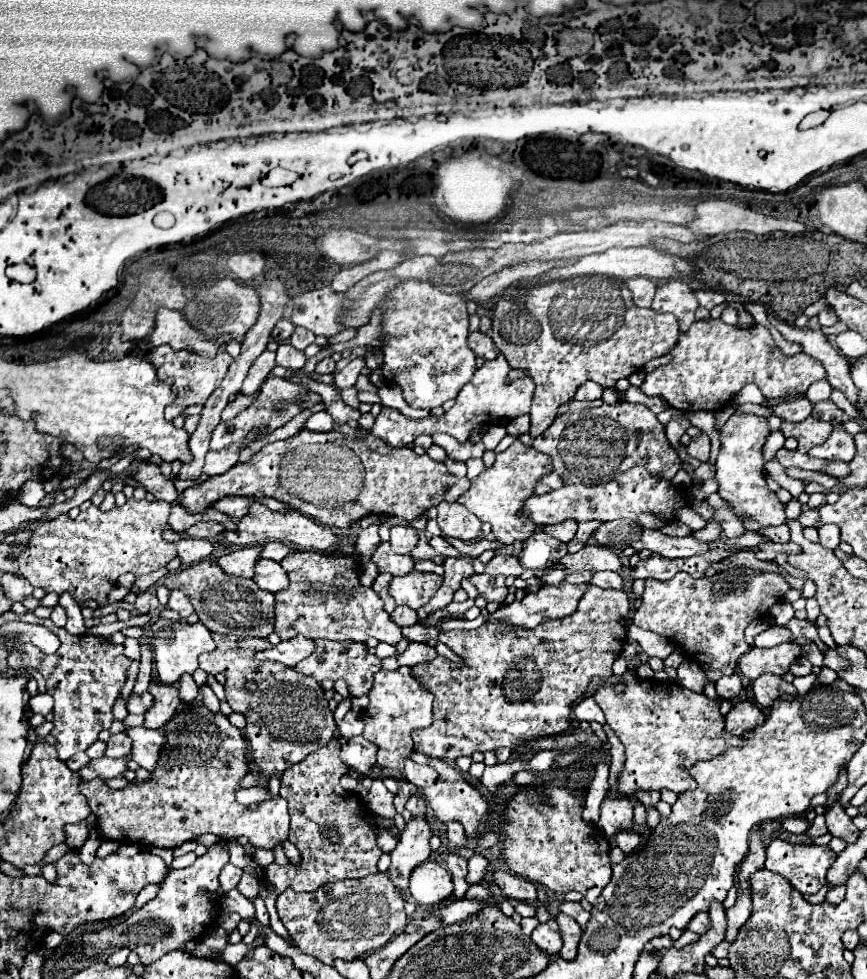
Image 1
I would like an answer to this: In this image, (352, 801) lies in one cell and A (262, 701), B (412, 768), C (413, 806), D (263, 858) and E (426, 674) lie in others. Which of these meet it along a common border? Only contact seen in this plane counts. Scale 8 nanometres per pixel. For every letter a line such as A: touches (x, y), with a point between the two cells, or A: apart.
A: touches (306, 756)
B: apart
C: apart
D: touches (273, 859)
E: apart

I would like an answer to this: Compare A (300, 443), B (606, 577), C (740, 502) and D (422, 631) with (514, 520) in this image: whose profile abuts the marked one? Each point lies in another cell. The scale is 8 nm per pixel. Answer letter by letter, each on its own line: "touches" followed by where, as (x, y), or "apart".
A: touches (465, 491)
B: apart
C: apart
D: apart

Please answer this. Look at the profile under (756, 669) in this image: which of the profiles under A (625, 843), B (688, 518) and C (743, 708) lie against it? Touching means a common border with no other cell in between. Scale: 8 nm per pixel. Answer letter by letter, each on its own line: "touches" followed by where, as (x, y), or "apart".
A: apart
B: apart
C: apart

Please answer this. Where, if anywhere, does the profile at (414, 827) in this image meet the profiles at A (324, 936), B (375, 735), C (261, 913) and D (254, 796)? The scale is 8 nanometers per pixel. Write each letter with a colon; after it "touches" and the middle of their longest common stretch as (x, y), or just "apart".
A: touches (394, 884)
B: apart
C: apart
D: apart

